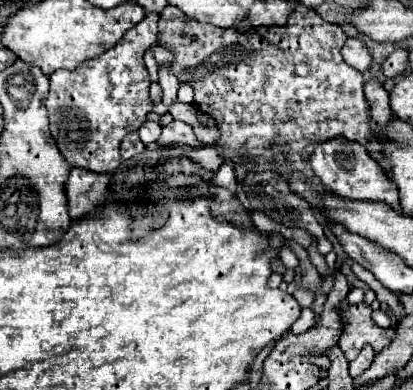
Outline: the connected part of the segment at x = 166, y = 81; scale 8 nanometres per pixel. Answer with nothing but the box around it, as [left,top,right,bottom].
[158,66,180,108]

